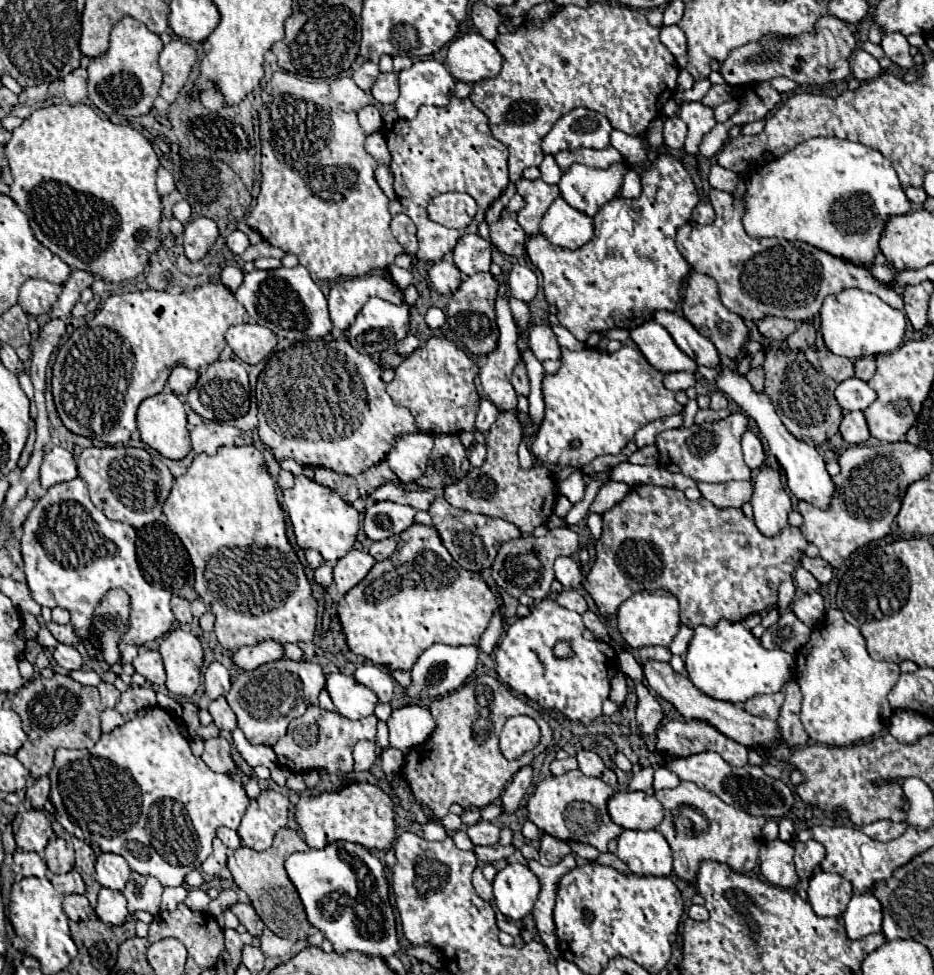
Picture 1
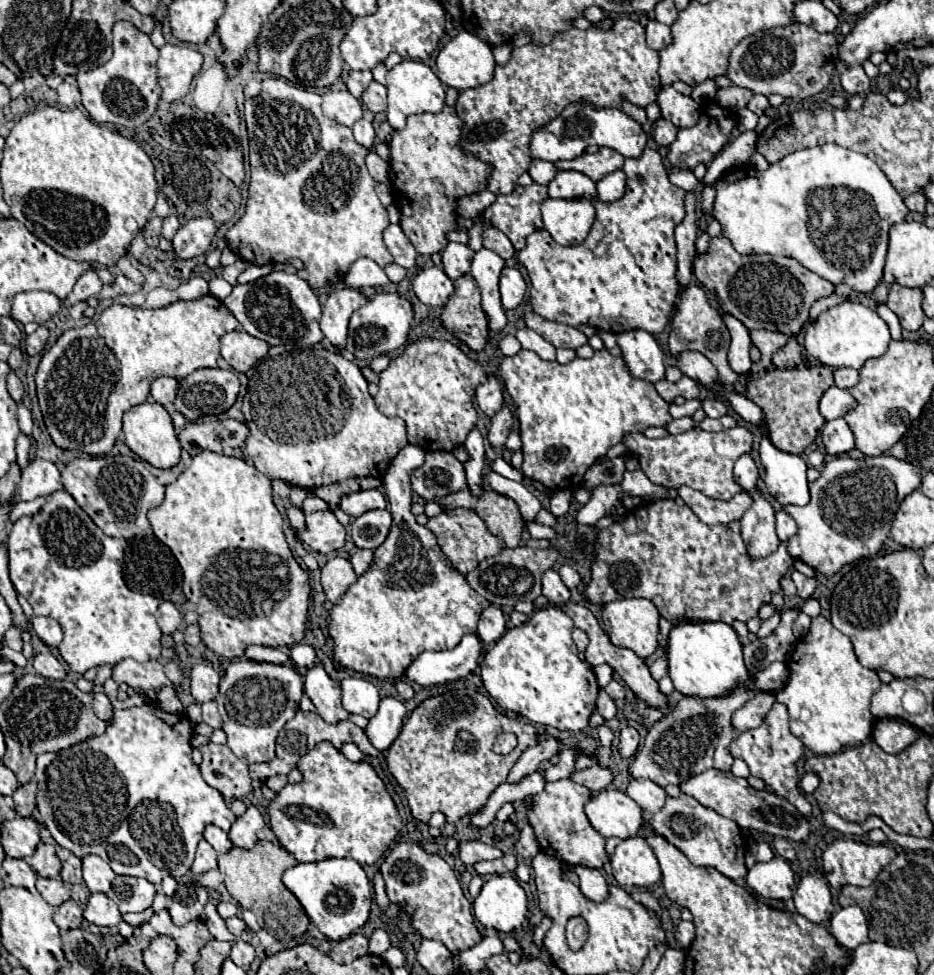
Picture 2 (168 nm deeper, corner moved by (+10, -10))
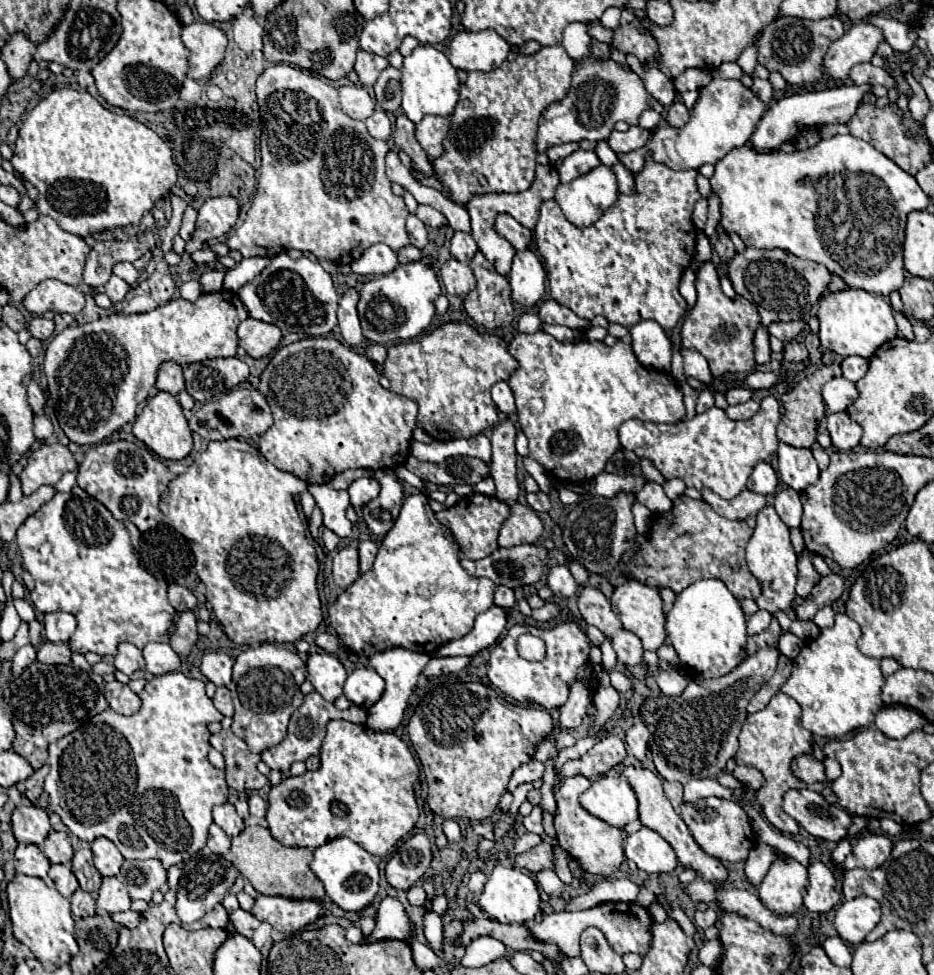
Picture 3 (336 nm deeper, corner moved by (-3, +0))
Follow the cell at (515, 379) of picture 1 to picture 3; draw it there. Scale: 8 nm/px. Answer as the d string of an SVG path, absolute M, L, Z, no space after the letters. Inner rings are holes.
M510 420L500 422L490 436L490 444L492 444L490 474L496 482L496 498L506 502L508 506L516 504L520 496L520 486L516 480L514 438L516 438L516 428Z

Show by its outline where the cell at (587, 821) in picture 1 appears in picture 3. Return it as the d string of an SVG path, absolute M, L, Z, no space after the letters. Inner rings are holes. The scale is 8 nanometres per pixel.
M572 776L572 778L564 778L560 790L554 794L556 798L556 814L554 814L554 826L556 826L556 834L558 834L558 844L560 848L564 848L572 858L576 858L580 862L580 866L594 876L612 876L614 872L620 870L622 862L624 862L624 850L622 850L622 832L610 824L606 824L604 820L592 816L590 812L586 812L580 802L578 796L590 788L590 780L584 776Z

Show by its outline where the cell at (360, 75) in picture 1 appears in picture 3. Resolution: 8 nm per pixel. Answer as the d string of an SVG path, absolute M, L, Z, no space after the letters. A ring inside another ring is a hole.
M358 50L356 54L356 64L354 64L354 70L362 82L362 86L366 86L368 90L374 86L376 78L380 76L380 72L384 68L388 68L388 60L382 58L382 56L376 56L376 54L370 54L370 52L364 52L364 50Z

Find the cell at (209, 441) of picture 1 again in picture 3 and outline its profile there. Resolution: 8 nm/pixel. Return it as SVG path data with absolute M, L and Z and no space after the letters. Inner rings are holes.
M234 388L222 394L218 400L208 402L202 408L194 410L188 418L190 428L206 440L226 440L226 438L240 438L240 436L250 440L252 436L266 432L266 428L270 428L272 422L274 420L266 396L262 396L258 390L248 390L248 388Z

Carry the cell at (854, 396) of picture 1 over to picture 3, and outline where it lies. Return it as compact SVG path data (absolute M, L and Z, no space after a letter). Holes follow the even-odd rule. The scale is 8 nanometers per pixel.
M838 376L838 378L832 378L828 384L824 384L822 398L828 412L840 412L840 410L846 410L858 398L858 390L854 382Z

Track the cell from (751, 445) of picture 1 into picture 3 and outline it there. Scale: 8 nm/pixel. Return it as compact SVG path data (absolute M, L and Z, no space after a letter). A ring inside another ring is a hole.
M760 462L750 480L748 480L748 490L752 492L758 492L758 494L764 494L764 496L772 496L776 494L776 488L778 488L778 478L776 478L776 472L772 470L770 464L766 462Z

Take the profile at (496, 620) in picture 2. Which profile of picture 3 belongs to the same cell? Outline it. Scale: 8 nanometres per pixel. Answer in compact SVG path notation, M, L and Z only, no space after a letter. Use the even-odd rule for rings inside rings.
M498 586L498 588L496 588L496 594L494 594L494 604L496 604L496 606L502 606L502 608L506 608L506 610L510 612L512 606L516 604L514 592L512 592L510 588L506 588L506 586Z

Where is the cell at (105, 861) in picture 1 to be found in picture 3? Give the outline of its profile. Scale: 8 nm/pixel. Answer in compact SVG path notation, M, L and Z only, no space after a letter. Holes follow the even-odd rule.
M96 838L90 848L94 852L94 866L102 876L116 876L120 872L124 858L108 838Z

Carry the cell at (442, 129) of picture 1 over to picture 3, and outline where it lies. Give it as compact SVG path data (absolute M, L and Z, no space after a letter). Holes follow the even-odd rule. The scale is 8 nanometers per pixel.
M424 116L416 124L416 138L422 144L422 148L428 152L430 158L436 158L442 154L442 140L450 128L450 116Z

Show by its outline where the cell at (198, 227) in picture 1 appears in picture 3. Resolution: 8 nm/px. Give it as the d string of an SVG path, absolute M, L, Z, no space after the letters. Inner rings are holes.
M234 196L208 198L198 212L196 230L192 234L192 240L186 244L186 252L192 254L200 250L206 240L224 236L238 222L238 214L240 206Z

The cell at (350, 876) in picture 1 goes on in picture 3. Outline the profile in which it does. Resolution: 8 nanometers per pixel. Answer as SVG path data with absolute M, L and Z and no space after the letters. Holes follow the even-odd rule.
M340 836L340 838L326 842L324 846L316 848L314 862L310 864L310 868L324 882L326 894L332 898L332 902L336 902L346 912L362 910L364 906L368 906L374 900L374 896L378 892L380 872L378 872L378 866L374 862L372 854L368 854L362 846L358 846L350 838Z

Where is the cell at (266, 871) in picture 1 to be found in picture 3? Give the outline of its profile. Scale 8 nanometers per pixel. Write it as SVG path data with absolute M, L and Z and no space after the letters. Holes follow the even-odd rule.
M246 826L231 841L231 851L236 854L236 868L240 874L266 896L288 896L288 898L326 898L322 882L310 872L312 850L310 848L286 848L278 844L268 828L262 826Z

